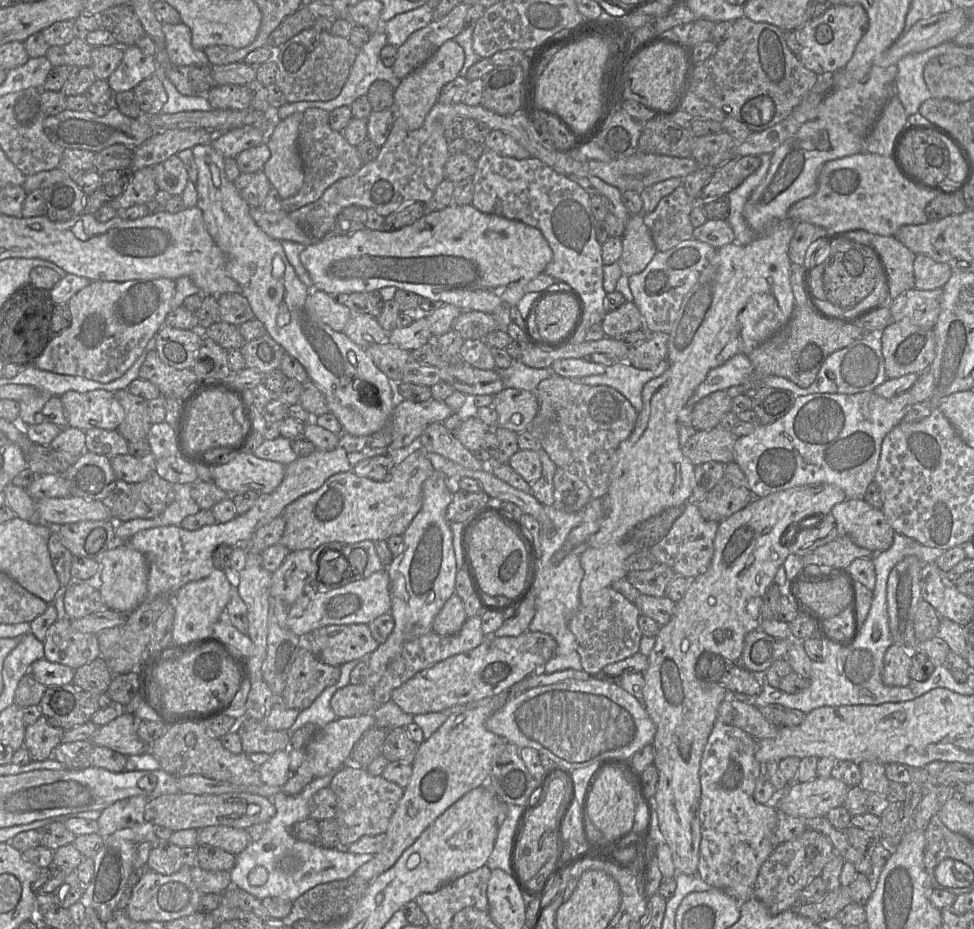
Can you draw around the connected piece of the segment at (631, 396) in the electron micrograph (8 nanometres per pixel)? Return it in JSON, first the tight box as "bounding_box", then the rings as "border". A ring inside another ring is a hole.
{"bounding_box":[572,360,668,411],"border":[[[620,360],[606,367],[603,374],[572,377],[572,382],[585,385],[607,385],[625,396],[636,411],[643,408],[642,389],[645,383],[662,375],[668,368],[667,360],[651,369],[637,369],[626,361]]]}

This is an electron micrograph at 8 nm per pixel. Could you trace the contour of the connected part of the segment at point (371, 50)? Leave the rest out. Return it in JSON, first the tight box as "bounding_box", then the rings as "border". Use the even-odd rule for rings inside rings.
{"bounding_box":[273,30,401,120],"border":[[[383,30],[372,33],[368,42],[358,49],[358,54],[350,69],[348,79],[341,93],[336,98],[329,101],[300,101],[287,103],[276,111],[273,111],[275,120],[284,119],[293,113],[303,113],[309,108],[320,108],[330,113],[335,108],[341,106],[350,106],[352,102],[358,97],[366,96],[369,87],[376,80],[385,80],[389,82],[394,89],[396,89],[399,86],[401,79],[397,78],[393,69],[391,67],[386,67],[380,59],[380,51],[387,43],[387,36]]]}

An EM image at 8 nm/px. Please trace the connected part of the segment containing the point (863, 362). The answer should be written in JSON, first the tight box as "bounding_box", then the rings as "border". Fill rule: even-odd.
{"bounding_box":[760,334,887,397],"border":[[[870,334],[829,355],[820,368],[815,381],[807,388],[801,388],[790,380],[778,376],[769,376],[760,384],[767,387],[788,390],[795,397],[798,397],[815,393],[856,394],[870,392],[886,380],[887,376],[880,336],[879,334]]]}

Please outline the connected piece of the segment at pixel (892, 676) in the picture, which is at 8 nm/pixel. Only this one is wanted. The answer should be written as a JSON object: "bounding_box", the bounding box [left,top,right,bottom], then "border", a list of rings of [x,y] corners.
{"bounding_box":[883,643,912,686],"border":[[[893,643],[884,655],[883,683],[887,686],[907,686],[912,680],[909,675],[910,664],[911,653]]]}

